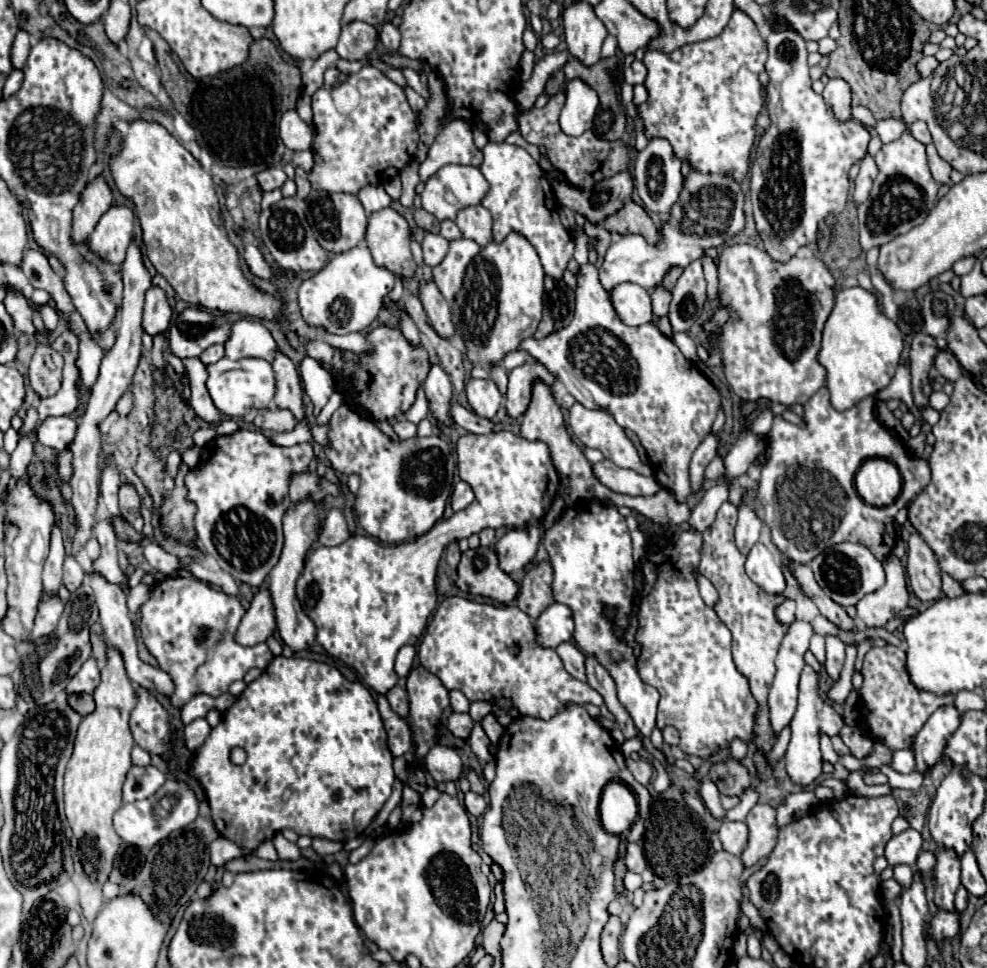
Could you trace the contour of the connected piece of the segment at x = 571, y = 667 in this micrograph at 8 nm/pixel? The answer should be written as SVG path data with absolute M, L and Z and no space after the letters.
M563 642L563 644L559 644L557 648L557 654L559 654L559 658L563 660L563 664L565 664L565 668L567 668L567 672L571 674L571 676L575 676L577 680L583 680L583 682L587 682L587 676L585 676L585 668L583 668L583 660L585 660L585 654L573 644L573 642Z

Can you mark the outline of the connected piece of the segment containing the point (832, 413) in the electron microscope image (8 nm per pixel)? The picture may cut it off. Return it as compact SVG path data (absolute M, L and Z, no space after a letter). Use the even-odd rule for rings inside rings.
M819 388L807 404L803 404L803 422L805 426L791 424L783 416L773 418L771 432L767 434L769 444L769 458L761 466L761 480L757 486L755 504L759 508L759 518L769 526L771 540L779 548L781 554L785 554L789 560L809 564L817 554L821 554L827 546L839 544L839 542L857 542L873 552L877 560L885 560L893 546L895 546L895 514L907 506L911 498L915 498L929 482L929 464L925 460L909 458L907 450L903 448L901 440L883 426L883 422L877 416L877 398L867 396L859 404L855 404L849 410L835 410L829 402L827 388ZM869 458L889 458L895 462L895 466L901 472L903 488L897 500L891 506L871 506L867 504L855 490L855 474L859 466Z

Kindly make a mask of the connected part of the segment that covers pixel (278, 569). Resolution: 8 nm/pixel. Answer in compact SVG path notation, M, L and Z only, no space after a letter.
M301 502L301 504L291 506L283 516L285 548L283 548L281 560L277 562L277 566L269 574L269 590L271 590L271 596L273 596L273 604L275 604L277 630L279 630L281 638L283 638L283 642L293 650L303 650L303 648L311 646L313 640L315 640L315 626L305 616L305 612L301 610L301 604L299 604L299 600L295 596L295 582L297 582L301 570L303 570L307 550L309 550L311 542L317 538L319 526L321 526L321 512L315 508L315 504Z

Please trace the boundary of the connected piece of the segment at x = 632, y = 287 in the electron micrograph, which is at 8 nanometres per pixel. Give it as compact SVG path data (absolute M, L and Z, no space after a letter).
M619 284L611 290L611 302L617 316L627 326L641 326L653 320L651 296L637 284Z

